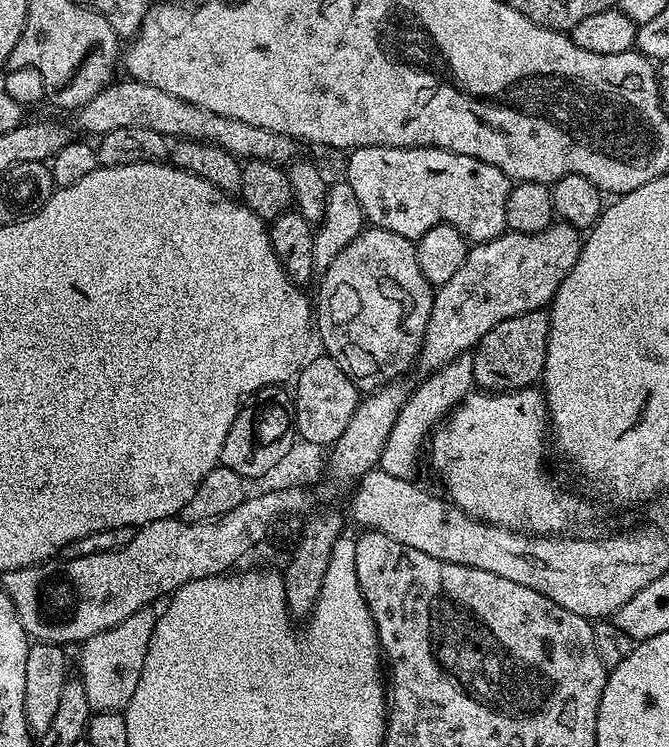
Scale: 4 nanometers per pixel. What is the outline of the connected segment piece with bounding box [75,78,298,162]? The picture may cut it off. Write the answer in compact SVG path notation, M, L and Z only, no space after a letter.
M131 78L123 79L107 84L75 113L82 131L103 134L110 130L122 130L122 126L138 126L142 130L158 130L158 134L169 138L186 138L216 144L237 158L288 162L296 156L294 154L298 144L291 136L262 130L258 126L250 126L250 122L238 122L234 118L202 110L202 106L194 106L182 98L174 98L174 94L168 94L166 90L160 90L153 84Z

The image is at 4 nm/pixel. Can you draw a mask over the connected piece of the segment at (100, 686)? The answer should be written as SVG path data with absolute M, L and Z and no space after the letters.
M145 606L130 618L110 626L110 630L102 630L89 640L79 645L80 672L78 679L84 683L86 698L96 712L119 712L127 708L130 698L134 698L134 690L138 686L138 678L142 675L142 666L146 662L146 650L150 646L150 634L156 625L157 613Z

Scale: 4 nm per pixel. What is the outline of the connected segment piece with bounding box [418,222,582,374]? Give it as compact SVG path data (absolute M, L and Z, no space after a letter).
M553 222L538 234L505 231L503 236L495 236L484 244L472 244L466 262L462 262L450 282L435 289L419 367L424 367L428 374L445 368L459 356L471 353L498 322L547 309L566 274L574 270L581 243L581 229L573 224Z

